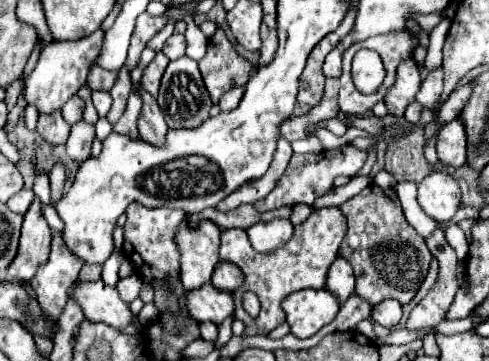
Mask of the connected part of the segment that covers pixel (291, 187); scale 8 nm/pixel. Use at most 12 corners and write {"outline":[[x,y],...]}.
{"outline":[[346,144],[292,154],[276,188],[254,208],[312,204],[336,176],[356,176],[366,150]]}

